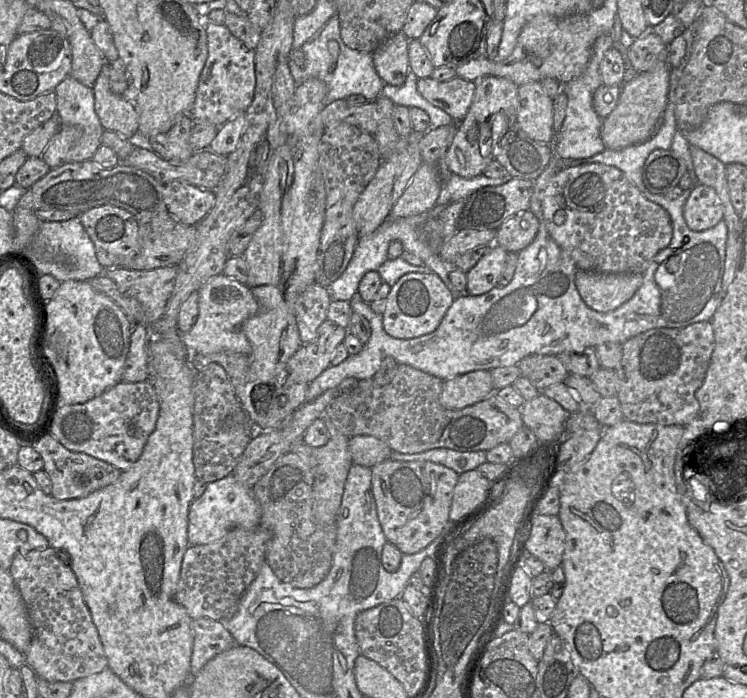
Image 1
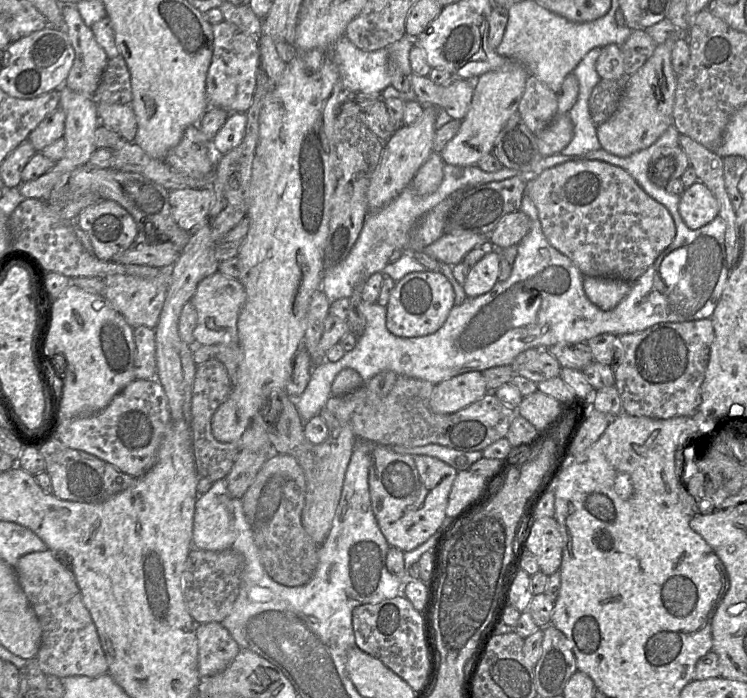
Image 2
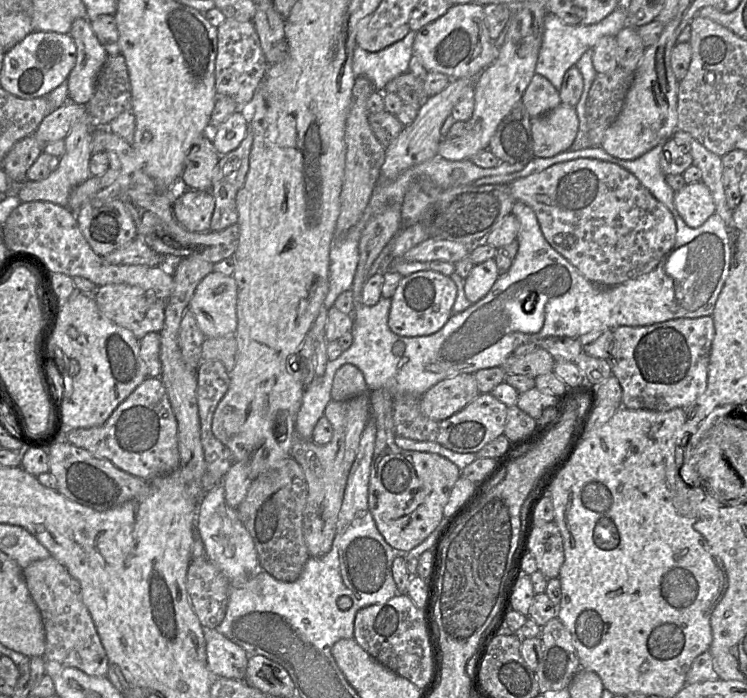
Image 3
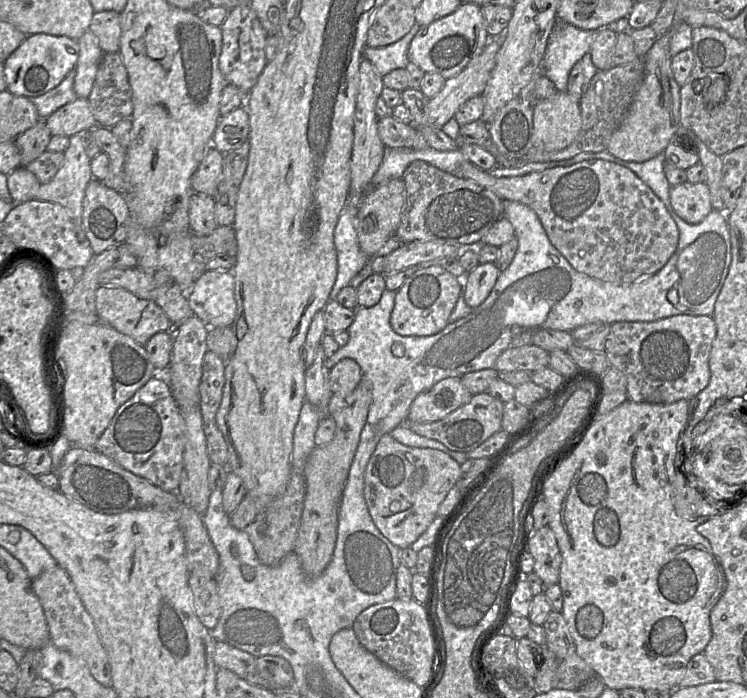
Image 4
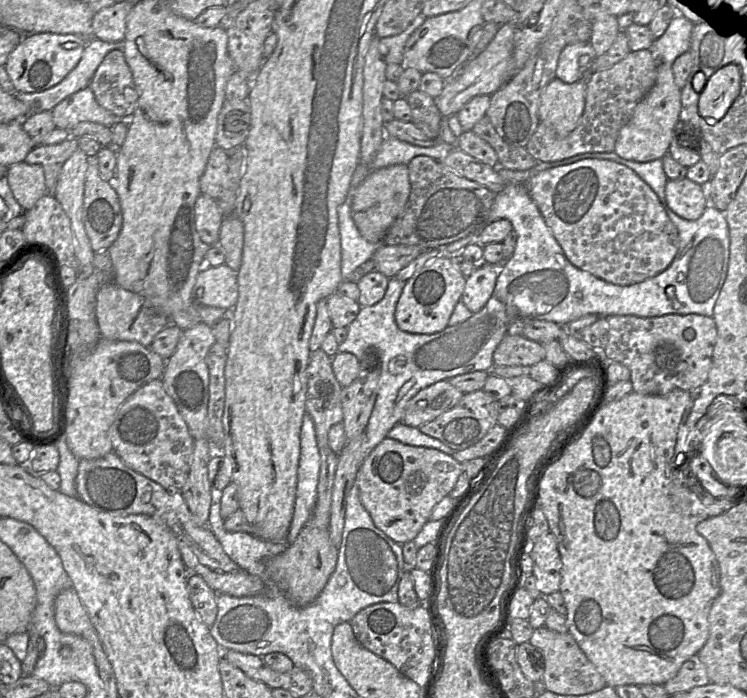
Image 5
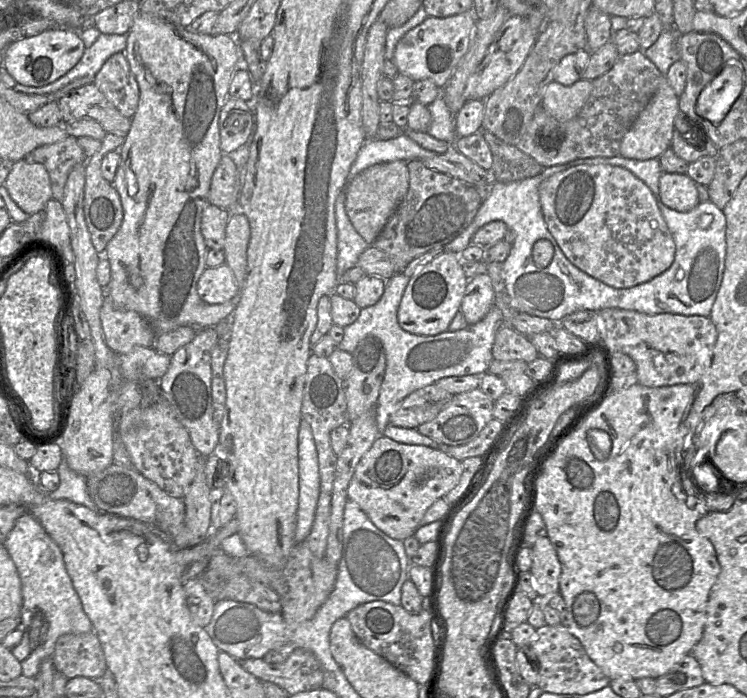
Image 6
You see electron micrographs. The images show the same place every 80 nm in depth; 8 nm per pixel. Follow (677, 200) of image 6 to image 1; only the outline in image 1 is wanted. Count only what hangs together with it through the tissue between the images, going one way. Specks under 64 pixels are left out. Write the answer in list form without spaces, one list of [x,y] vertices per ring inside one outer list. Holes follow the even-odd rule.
[[[696,183],[684,204],[683,216],[693,231],[704,231],[716,226],[724,216],[723,206],[709,186]]]

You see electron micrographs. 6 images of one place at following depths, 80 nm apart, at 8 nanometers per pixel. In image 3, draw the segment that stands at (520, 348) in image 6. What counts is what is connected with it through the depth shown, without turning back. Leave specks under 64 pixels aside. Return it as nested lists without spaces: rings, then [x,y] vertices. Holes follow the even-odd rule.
[[[541,347],[524,356],[512,354],[501,365],[507,374],[524,375],[532,378],[553,372],[554,366],[555,359]]]

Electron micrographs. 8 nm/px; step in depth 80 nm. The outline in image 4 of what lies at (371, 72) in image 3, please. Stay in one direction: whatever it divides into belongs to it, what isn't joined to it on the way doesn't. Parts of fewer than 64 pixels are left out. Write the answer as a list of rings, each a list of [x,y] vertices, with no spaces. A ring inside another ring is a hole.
[[[415,23],[404,37],[392,44],[373,48],[366,46],[362,57],[369,60],[382,77],[394,69],[405,68],[410,62],[408,57],[410,42],[419,29],[420,25]]]

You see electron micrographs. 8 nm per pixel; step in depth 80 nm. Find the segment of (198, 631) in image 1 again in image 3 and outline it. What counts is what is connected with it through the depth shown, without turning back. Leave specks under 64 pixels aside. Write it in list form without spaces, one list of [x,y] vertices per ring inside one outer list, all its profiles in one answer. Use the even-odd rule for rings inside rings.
[[[203,628],[207,667],[214,677],[244,680],[248,655],[215,628]]]

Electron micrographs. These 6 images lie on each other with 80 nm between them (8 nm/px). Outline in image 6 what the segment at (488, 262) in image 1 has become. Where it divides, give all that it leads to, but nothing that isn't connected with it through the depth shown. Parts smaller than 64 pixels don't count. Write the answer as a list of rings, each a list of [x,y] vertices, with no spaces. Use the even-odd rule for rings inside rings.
[[[486,272],[477,274],[468,281],[460,306],[467,324],[482,320],[493,305],[494,291],[489,275]]]

